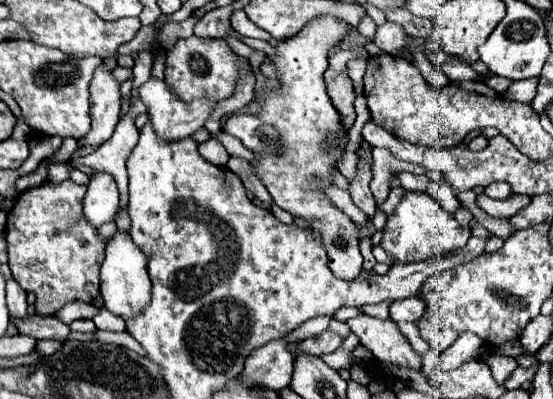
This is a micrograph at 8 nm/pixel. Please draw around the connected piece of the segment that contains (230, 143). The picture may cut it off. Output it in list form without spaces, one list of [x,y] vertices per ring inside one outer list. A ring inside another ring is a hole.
[[[219,131],[217,135],[211,135],[211,137],[213,137],[213,139],[217,139],[217,141],[227,149],[227,153],[229,153],[229,155],[237,155],[237,157],[241,157],[241,159],[247,159],[249,163],[255,159],[255,157],[253,157],[253,153],[251,153],[249,149],[245,149],[245,147],[243,147],[243,143],[241,143],[239,139],[231,137],[229,133]]]

